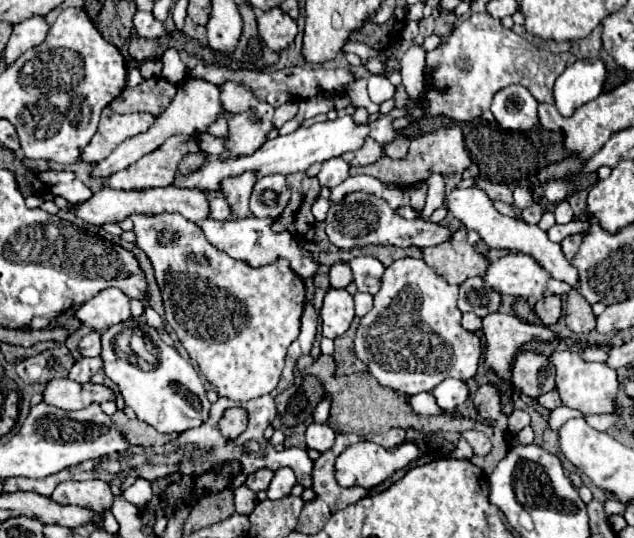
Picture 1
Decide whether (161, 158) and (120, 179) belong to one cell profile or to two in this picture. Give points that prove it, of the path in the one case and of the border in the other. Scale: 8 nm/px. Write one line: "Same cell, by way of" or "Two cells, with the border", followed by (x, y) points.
Same cell, by way of (142, 172)

